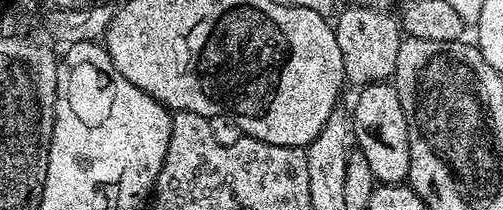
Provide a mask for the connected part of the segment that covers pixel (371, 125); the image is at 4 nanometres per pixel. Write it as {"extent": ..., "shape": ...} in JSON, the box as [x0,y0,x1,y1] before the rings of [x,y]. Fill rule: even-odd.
{"extent":[351,83,411,185],"shape":[[[392,83],[366,84],[360,89],[357,101],[351,107],[353,138],[358,151],[367,158],[371,174],[378,185],[404,184],[409,178],[411,150],[407,138],[407,118],[399,102],[399,94]]]}

